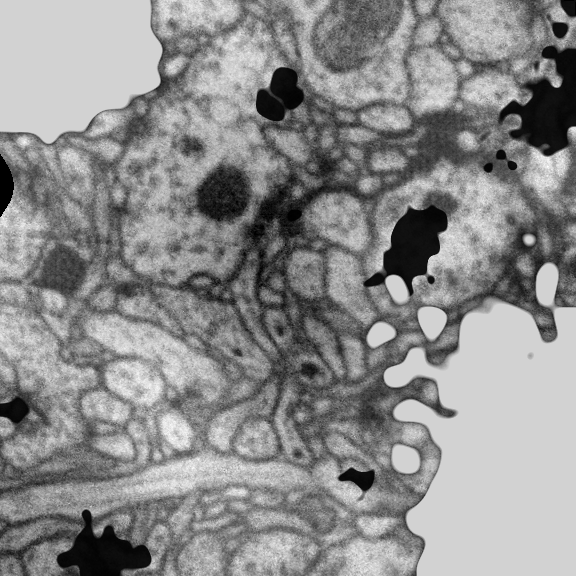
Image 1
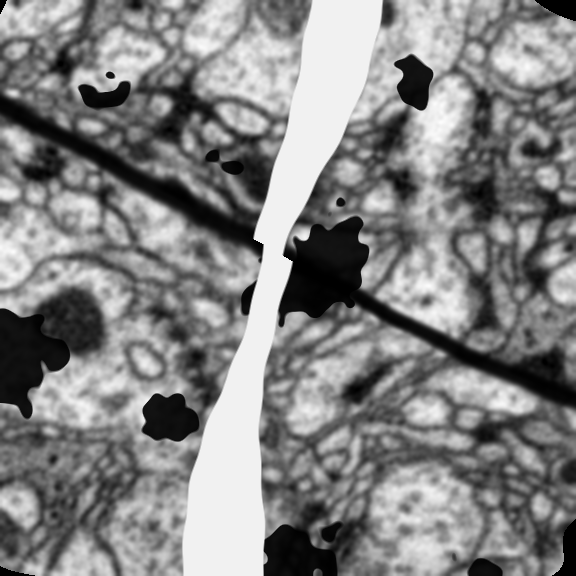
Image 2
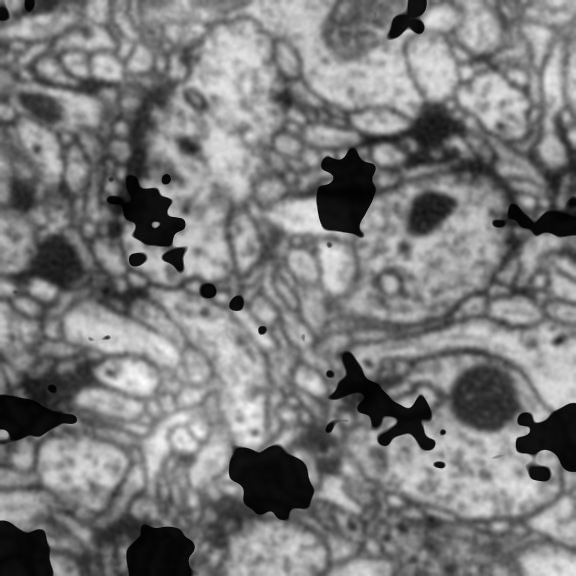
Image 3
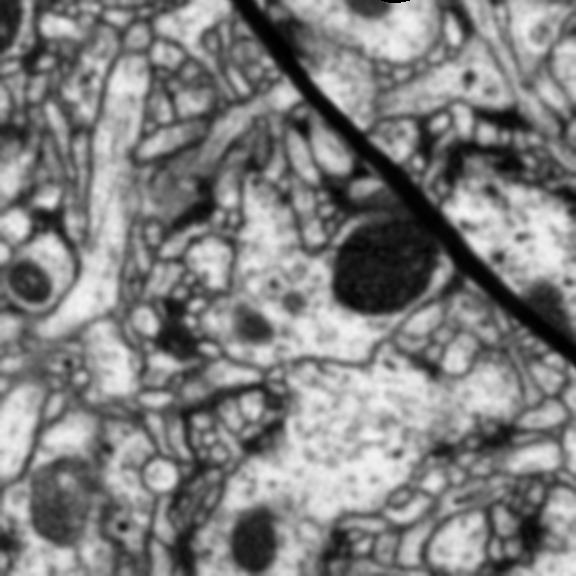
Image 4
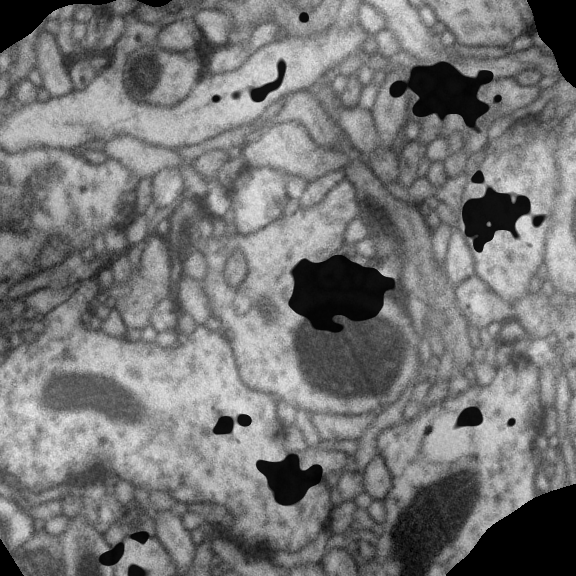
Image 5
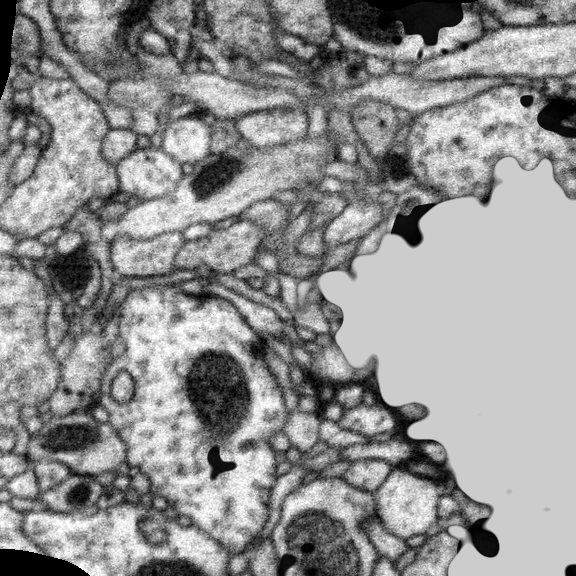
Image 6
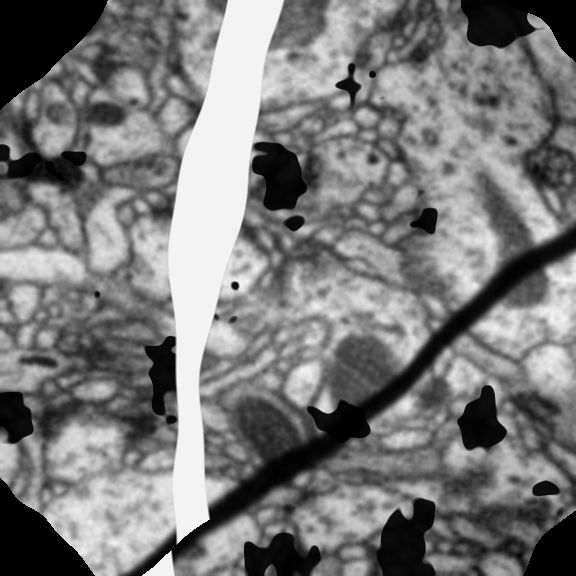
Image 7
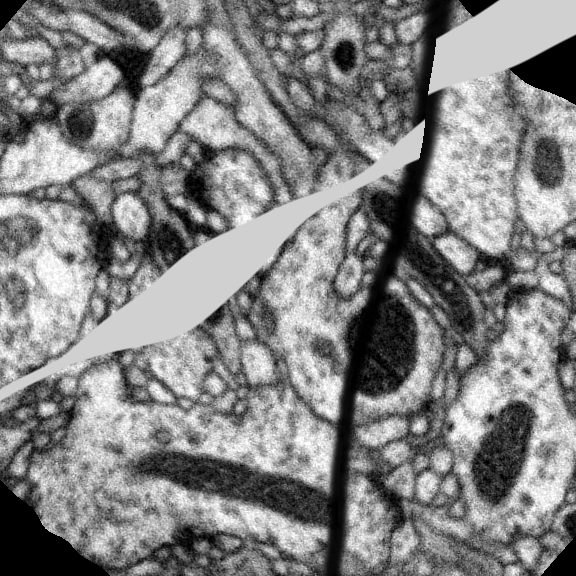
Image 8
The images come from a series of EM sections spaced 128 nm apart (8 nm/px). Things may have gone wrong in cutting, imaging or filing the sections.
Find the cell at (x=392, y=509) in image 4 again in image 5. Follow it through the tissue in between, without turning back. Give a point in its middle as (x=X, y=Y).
(x=173, y=536)

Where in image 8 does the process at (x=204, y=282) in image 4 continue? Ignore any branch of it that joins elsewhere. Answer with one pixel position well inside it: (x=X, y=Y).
(x=231, y=185)

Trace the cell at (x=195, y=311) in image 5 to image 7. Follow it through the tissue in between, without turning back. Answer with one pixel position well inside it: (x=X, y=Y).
(x=357, y=245)

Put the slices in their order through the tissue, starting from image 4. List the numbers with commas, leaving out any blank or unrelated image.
4, 5, 8, 7, 2, 3, 1, 6

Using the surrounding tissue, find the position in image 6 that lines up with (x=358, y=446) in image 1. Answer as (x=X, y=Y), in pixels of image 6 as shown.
(x=373, y=138)

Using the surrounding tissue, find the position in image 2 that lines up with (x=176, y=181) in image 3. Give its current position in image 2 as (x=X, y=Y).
(x=442, y=254)

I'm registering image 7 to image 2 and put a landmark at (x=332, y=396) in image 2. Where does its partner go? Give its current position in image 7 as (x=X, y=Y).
(x=333, y=185)

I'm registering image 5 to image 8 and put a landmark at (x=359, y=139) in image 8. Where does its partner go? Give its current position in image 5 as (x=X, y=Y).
(x=380, y=164)

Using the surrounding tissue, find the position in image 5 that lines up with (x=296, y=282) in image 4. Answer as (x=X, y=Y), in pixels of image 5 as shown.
(x=282, y=287)

